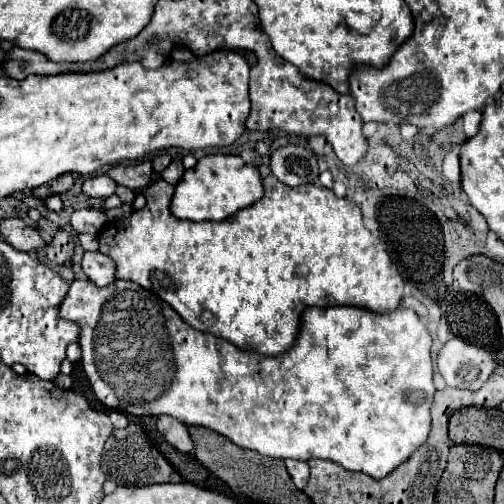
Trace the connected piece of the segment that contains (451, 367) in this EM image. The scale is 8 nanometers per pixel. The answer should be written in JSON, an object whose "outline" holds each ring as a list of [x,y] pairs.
{"outline":[[[459,337],[449,339],[437,357],[437,369],[445,383],[459,389],[479,389],[497,365],[499,361],[493,361],[489,349],[475,347]]]}

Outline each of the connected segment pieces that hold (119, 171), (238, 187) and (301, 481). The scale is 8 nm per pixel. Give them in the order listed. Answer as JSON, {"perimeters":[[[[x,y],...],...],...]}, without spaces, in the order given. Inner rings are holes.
{"perimeters":[[[[143,161],[137,165],[115,165],[107,171],[111,179],[115,179],[119,185],[125,185],[129,189],[143,189],[153,179],[153,165],[151,161]]],[[[207,155],[197,161],[193,169],[187,169],[181,181],[175,185],[171,197],[171,213],[177,219],[189,221],[221,221],[235,215],[239,209],[249,207],[263,195],[261,175],[257,165],[245,163],[239,155]]],[[[285,459],[285,465],[287,465],[287,471],[289,471],[295,487],[303,489],[309,479],[309,465],[305,461],[295,461],[295,459]]]]}

